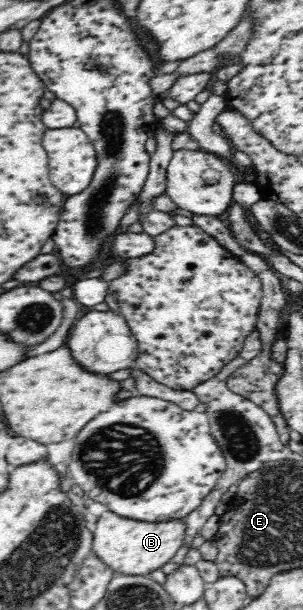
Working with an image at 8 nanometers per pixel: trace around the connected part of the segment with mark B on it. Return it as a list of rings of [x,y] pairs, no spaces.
[[[109,510],[103,512],[96,522],[96,530],[94,530],[93,535],[93,553],[115,573],[149,576],[152,571],[160,568],[162,564],[180,557],[185,550],[185,542],[183,542],[185,532],[185,521],[182,518],[166,520],[166,522],[144,522],[134,518],[124,518]]]

